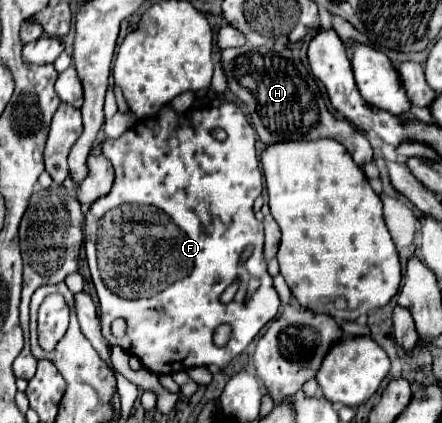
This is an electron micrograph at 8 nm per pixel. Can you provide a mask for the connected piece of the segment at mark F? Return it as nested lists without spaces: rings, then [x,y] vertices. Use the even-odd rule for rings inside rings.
[[[224,102],[218,108],[192,108],[182,114],[166,104],[154,118],[138,120],[118,140],[106,140],[102,154],[114,166],[114,186],[106,198],[98,198],[98,202],[88,208],[84,220],[84,248],[96,254],[92,282],[100,298],[102,336],[112,346],[120,346],[124,352],[136,356],[146,370],[158,376],[208,364],[224,368],[280,310],[278,294],[262,258],[262,222],[258,222],[252,212],[254,200],[262,194],[262,172],[256,152],[256,134],[248,116],[234,102]],[[214,128],[224,128],[228,138],[224,142],[212,138]],[[246,246],[254,250],[242,260]],[[234,278],[242,280],[240,290],[232,302],[222,304],[220,294]],[[250,278],[258,278],[260,288],[246,300]],[[116,318],[128,322],[128,332],[120,340],[110,334],[110,324]],[[224,322],[234,326],[234,334],[226,348],[216,348],[212,344],[212,332]]]

